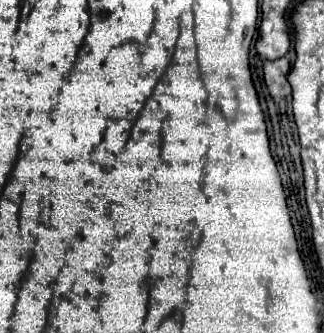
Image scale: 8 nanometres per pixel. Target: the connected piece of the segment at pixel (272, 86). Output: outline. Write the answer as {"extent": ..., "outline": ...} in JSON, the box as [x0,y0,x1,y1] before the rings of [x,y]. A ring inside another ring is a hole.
{"extent":[264,57,290,97],"outline":[[[286,57],[264,61],[264,81],[272,97],[288,97],[290,95],[290,83],[288,83],[288,71],[290,61]]]}

